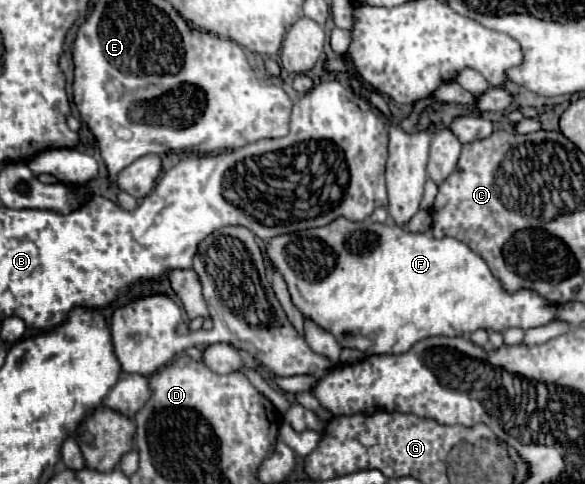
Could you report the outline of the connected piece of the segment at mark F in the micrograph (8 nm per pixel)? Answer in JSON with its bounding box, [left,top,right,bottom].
[267,218,557,356]

